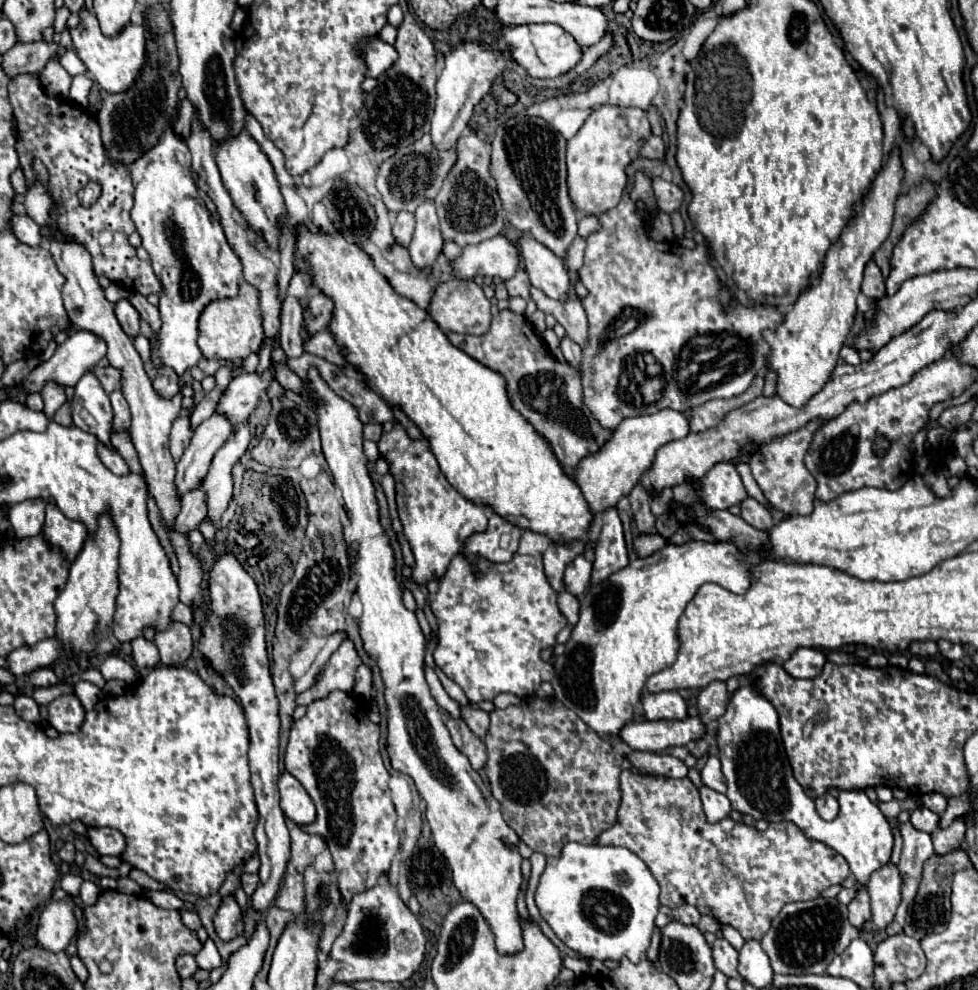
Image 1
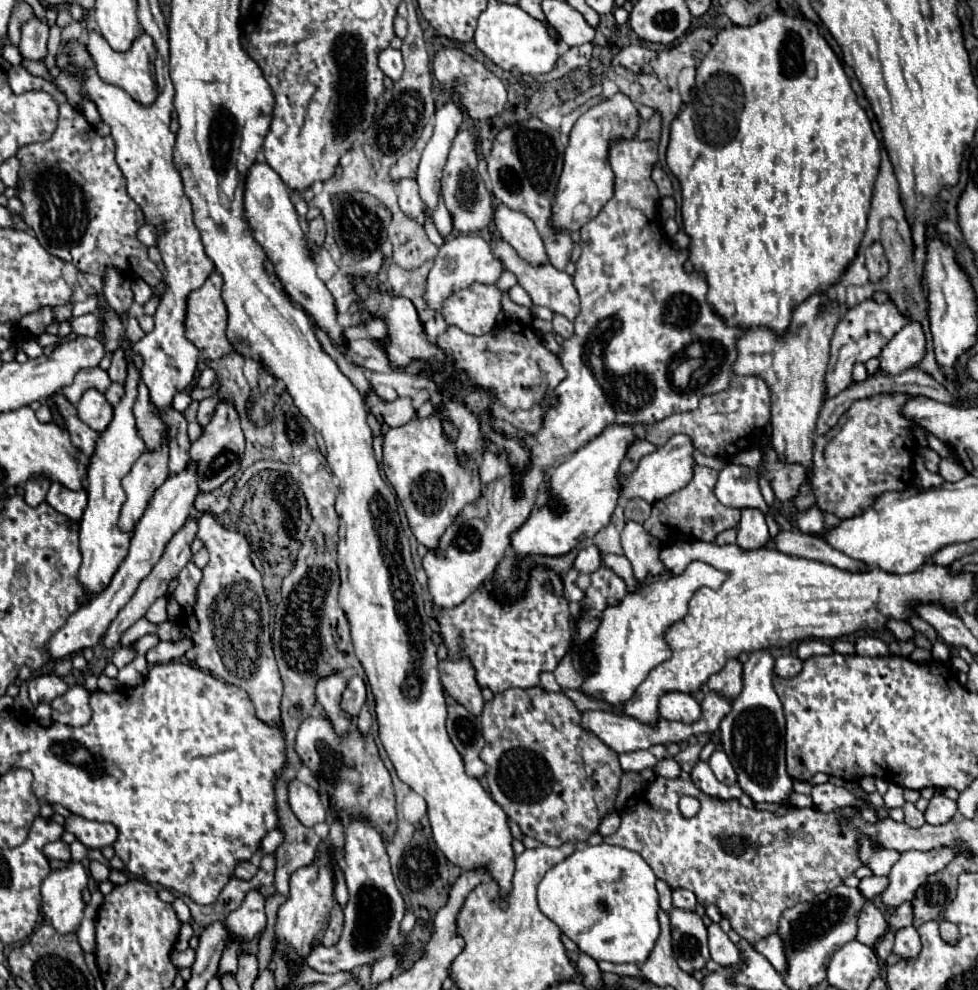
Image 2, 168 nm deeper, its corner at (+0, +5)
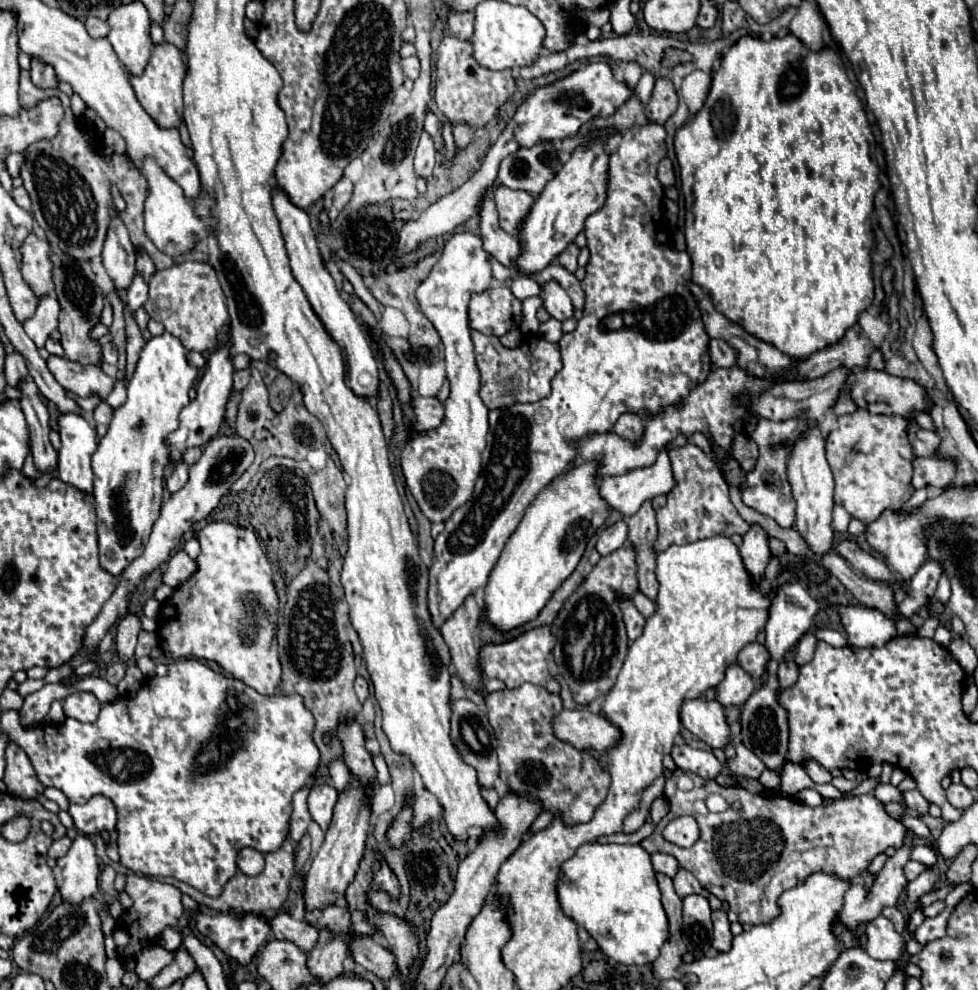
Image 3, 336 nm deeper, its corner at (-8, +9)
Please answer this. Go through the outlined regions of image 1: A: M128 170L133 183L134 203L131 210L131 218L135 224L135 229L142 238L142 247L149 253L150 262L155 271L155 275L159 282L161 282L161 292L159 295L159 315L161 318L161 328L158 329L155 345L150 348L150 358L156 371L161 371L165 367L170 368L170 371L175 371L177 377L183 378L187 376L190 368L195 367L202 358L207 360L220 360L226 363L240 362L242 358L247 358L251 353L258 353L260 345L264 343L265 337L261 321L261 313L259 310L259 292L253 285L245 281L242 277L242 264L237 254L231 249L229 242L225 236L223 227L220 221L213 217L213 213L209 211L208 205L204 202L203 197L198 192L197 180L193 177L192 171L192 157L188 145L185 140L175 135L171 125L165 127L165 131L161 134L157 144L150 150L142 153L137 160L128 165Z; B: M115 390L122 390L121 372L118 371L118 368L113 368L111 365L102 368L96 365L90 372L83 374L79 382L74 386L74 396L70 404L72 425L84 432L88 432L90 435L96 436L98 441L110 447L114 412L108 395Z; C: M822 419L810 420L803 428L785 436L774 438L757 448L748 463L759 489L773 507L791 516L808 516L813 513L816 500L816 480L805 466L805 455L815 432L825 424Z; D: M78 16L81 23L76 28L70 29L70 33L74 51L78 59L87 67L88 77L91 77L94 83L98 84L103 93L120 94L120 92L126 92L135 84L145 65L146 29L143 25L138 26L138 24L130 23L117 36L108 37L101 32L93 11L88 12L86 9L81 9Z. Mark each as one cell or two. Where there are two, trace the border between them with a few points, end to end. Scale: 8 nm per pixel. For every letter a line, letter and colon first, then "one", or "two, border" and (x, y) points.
A: two, border (242, 277), (232, 296), (211, 300), (197, 317), (196, 346), (204, 356)
B: two, border (90, 370), (100, 383), (102, 389), (108, 394)
C: one
D: one

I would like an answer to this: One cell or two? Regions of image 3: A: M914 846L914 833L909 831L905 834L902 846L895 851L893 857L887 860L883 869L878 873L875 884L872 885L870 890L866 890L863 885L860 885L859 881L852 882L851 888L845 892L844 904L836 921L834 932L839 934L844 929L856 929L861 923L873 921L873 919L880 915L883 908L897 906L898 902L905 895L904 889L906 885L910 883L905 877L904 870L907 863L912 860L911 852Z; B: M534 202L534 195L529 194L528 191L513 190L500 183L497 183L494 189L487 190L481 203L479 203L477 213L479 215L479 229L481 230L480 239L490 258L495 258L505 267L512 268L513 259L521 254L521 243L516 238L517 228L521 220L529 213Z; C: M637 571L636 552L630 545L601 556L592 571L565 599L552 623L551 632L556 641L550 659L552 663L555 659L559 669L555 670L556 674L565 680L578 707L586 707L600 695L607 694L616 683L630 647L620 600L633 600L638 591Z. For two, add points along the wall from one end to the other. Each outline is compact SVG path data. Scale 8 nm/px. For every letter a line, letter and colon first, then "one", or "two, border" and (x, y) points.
A: one
B: two, border (492, 190), (491, 193), (497, 212), (498, 224), (509, 234), (515, 236)
C: one

